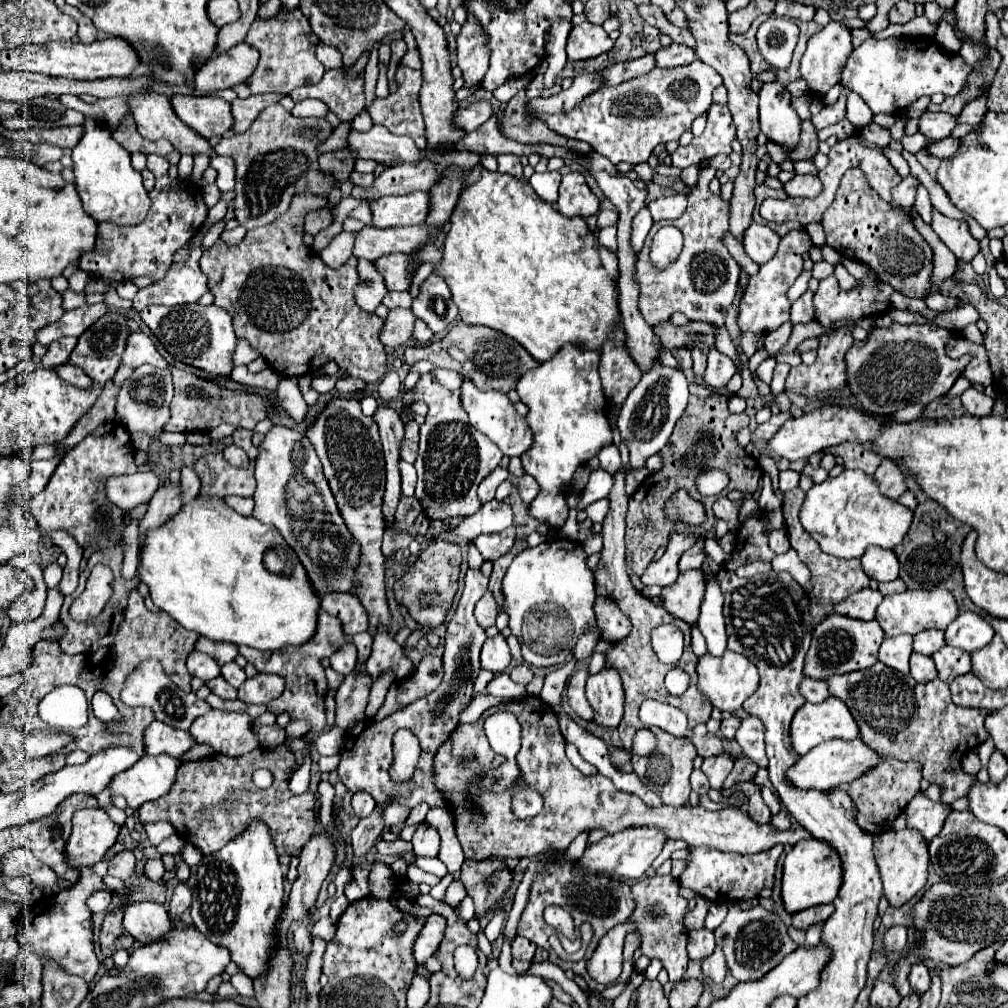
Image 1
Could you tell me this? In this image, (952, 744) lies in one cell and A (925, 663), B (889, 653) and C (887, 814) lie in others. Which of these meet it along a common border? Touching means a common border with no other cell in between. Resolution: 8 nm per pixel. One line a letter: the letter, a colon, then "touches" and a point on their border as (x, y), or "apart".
A: touches (921, 682)
B: touches (893, 668)
C: touches (909, 760)

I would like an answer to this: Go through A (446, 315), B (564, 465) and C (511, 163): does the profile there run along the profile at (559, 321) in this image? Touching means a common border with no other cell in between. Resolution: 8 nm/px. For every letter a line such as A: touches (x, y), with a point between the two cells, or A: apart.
A: touches (449, 290)
B: touches (573, 345)
C: touches (510, 175)

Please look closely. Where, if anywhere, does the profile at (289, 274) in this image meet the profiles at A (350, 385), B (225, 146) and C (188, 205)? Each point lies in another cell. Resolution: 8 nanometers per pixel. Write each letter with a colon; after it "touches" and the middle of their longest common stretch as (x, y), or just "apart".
A: touches (358, 377)
B: touches (289, 208)
C: apart

